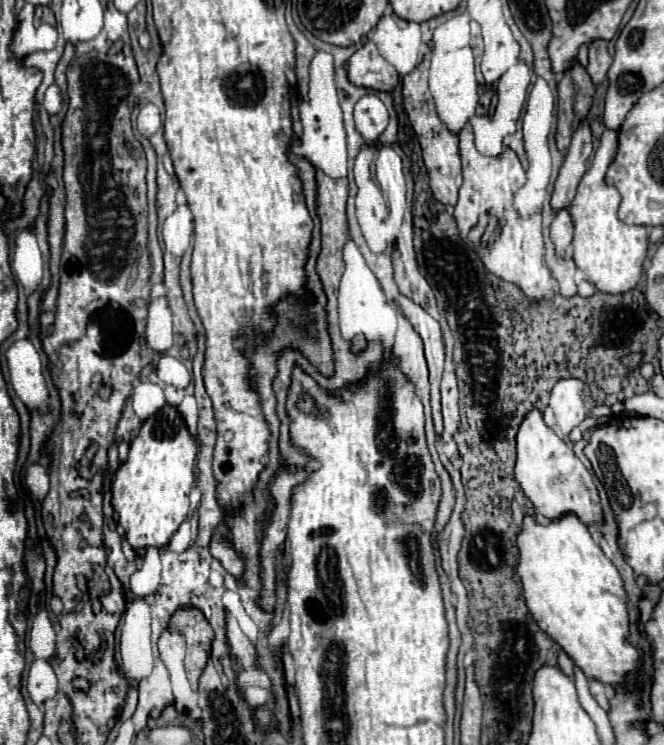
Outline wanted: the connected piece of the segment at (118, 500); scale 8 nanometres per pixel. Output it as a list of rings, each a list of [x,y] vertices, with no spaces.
[[[166,404],[150,420],[142,422],[138,436],[130,444],[128,458],[112,478],[112,508],[120,516],[126,538],[134,550],[146,546],[162,548],[178,526],[190,516],[190,490],[194,488],[194,468],[200,444],[190,434],[176,406]]]

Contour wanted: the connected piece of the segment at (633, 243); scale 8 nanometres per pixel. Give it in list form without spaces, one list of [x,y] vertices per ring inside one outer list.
[[[606,130],[602,134],[600,148],[594,154],[594,164],[580,180],[576,198],[570,208],[574,220],[574,262],[580,270],[586,272],[588,282],[606,294],[622,294],[636,288],[636,284],[642,278],[642,264],[648,252],[648,228],[624,224],[618,218],[618,206],[622,196],[614,186],[606,186],[604,182],[604,174],[616,150],[618,134],[614,130]]]

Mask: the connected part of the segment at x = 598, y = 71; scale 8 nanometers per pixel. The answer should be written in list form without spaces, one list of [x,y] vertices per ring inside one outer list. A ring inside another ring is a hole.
[[[596,40],[590,44],[590,64],[586,68],[586,72],[590,74],[592,82],[598,86],[606,80],[606,74],[608,74],[608,68],[612,64],[612,58],[606,50],[606,42],[604,40]]]

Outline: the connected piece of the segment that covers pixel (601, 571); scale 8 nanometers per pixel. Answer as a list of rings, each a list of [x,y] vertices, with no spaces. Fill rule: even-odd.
[[[572,514],[548,524],[526,516],[516,544],[520,550],[518,574],[526,606],[542,632],[546,632],[590,680],[614,688],[628,688],[628,676],[636,674],[632,680],[634,692],[640,692],[642,680],[638,670],[644,652],[628,642],[630,622],[624,582],[616,566],[592,540],[588,528]]]

